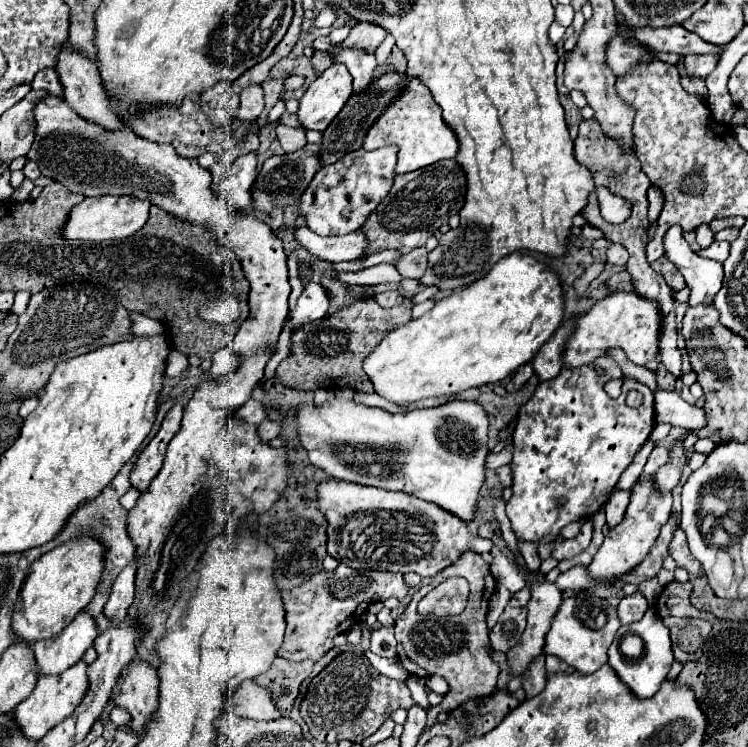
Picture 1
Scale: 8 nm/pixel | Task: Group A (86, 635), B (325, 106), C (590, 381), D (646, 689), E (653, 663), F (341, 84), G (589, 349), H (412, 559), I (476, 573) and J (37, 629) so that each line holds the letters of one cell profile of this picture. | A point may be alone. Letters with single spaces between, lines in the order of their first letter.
A
B F
C
D E
G
H
I
J

